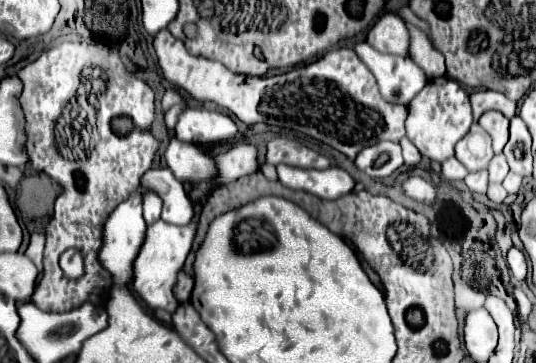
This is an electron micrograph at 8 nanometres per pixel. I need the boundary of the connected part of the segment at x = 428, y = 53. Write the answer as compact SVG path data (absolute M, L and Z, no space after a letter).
M407 25L407 29L411 33L411 49L409 49L411 59L417 61L417 65L427 73L429 79L445 75L445 59L431 45L431 41L425 37L425 33L419 33L419 29L413 25Z

